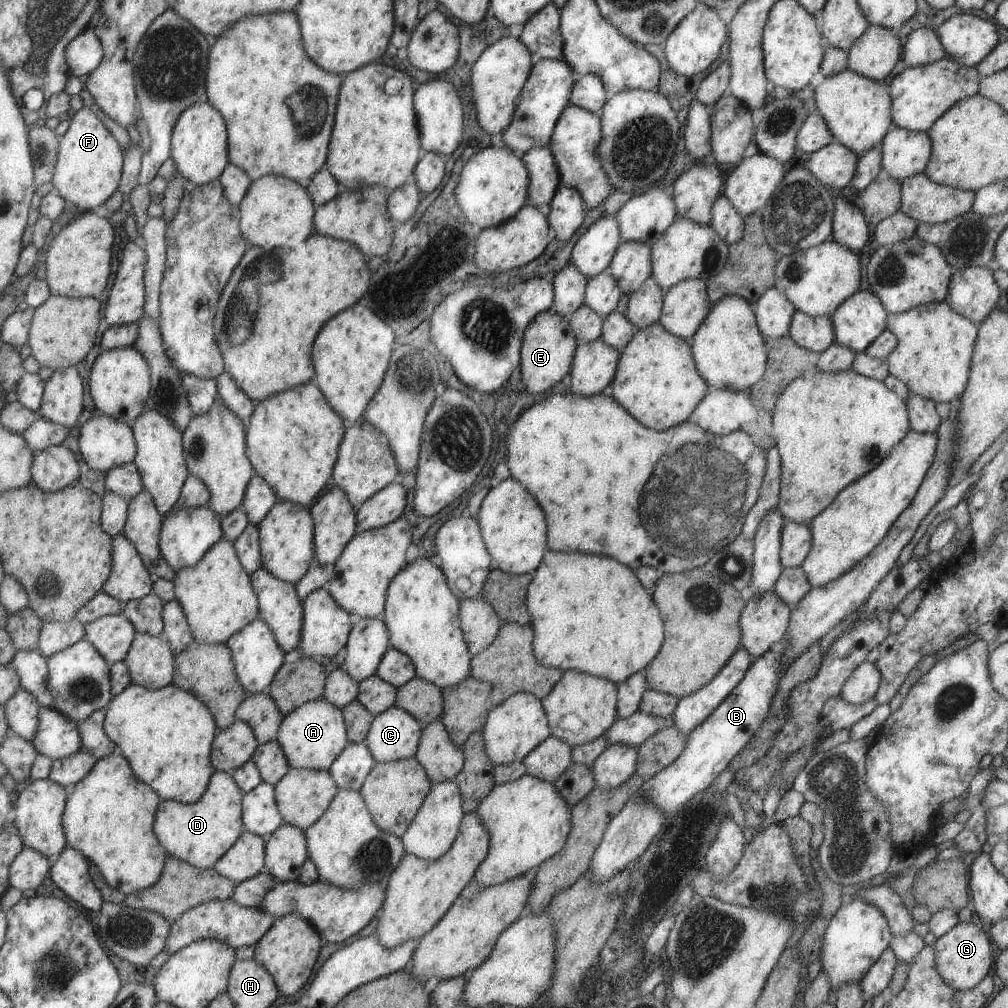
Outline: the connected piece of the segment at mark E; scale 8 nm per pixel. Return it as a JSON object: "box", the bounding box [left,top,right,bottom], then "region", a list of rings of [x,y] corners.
{"box":[520,308,576,392],"region":[[[553,308],[538,312],[525,327],[520,346],[520,378],[527,392],[545,392],[569,373],[576,346],[576,338],[570,331],[567,318]]]}

